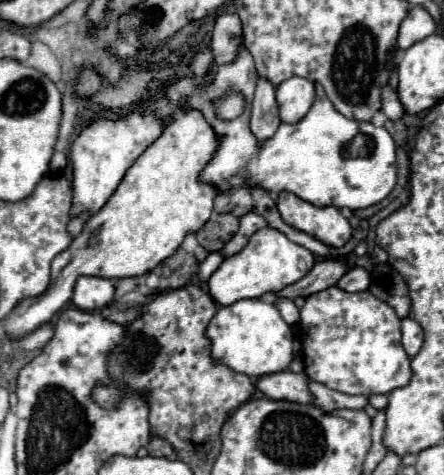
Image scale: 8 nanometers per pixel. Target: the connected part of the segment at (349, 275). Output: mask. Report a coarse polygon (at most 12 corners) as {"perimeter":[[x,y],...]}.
{"perimeter":[[350,268],[336,286],[362,292],[370,284],[364,268]]}

